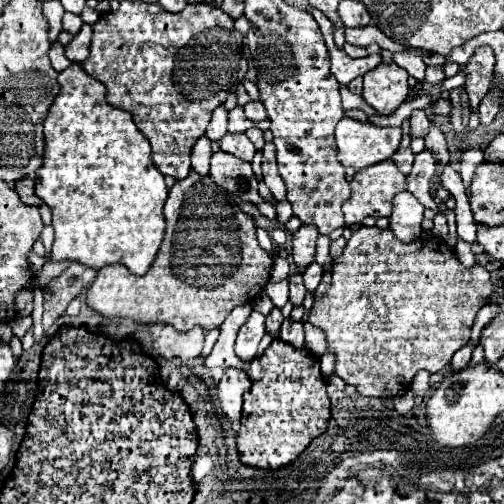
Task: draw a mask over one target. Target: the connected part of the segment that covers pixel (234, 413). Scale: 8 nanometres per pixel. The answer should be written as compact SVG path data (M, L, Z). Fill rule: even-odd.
M226 368L224 376L218 382L218 400L222 412L230 420L238 420L242 416L242 396L250 388L250 378L240 368Z

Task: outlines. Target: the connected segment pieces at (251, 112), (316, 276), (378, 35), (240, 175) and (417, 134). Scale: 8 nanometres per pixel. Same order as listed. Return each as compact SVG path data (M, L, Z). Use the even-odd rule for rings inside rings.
M252 100L250 104L244 106L244 110L246 110L246 118L252 120L252 122L256 122L256 124L262 122L262 120L266 120L266 110L264 110L264 104L262 102Z
M312 262L312 266L308 266L308 270L304 270L304 284L306 284L306 290L314 292L316 286L320 284L320 278L322 278L322 266L318 262Z
M362 26L362 28L348 28L346 30L346 42L354 44L354 46L368 46L372 42L376 42L380 48L390 50L390 52L400 52L402 48L394 48L394 40L390 40L388 36L384 36L376 26Z
M218 150L210 158L210 176L224 190L238 194L246 202L256 204L264 216L268 216L272 220L276 218L274 206L266 204L258 196L258 186L256 186L258 182L254 178L254 172L248 162L240 162L240 158L236 158L234 154L224 154L222 150Z
M414 110L410 116L410 138L424 138L428 134L428 116L424 110Z

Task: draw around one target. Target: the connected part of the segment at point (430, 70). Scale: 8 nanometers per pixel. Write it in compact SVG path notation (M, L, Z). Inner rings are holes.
M428 66L426 68L426 78L424 78L428 84L436 86L444 80L444 72L442 72L442 66Z

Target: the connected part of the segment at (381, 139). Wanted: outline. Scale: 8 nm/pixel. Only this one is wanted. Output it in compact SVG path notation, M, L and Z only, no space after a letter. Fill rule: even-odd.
M344 116L336 126L338 160L344 166L362 170L388 160L402 138L402 128L382 128L372 122L360 122Z

